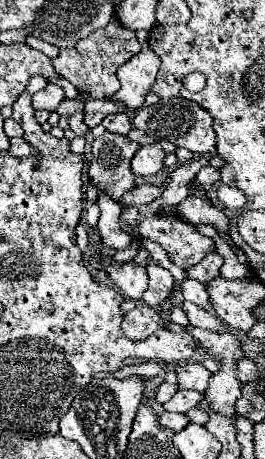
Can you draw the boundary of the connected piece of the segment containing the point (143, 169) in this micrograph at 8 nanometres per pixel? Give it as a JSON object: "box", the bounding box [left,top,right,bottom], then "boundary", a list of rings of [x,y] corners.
{"box":[132,143,166,175],"boundary":[[[158,143],[140,147],[136,157],[132,159],[134,175],[154,175],[154,173],[162,171],[164,157],[166,157],[166,153],[164,153],[164,149]]]}

